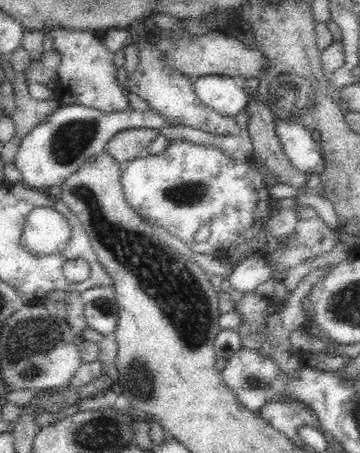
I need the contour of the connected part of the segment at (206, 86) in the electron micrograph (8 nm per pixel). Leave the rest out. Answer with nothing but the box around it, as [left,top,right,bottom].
[193,75,247,116]

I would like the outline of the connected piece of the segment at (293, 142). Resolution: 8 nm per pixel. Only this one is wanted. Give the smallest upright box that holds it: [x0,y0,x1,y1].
[273,117,323,174]

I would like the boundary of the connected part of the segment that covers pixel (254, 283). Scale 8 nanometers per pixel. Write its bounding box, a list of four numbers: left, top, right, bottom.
[224,252,276,293]

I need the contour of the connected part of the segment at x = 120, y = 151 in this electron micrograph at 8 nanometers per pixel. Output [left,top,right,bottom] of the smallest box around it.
[106,128,158,165]

